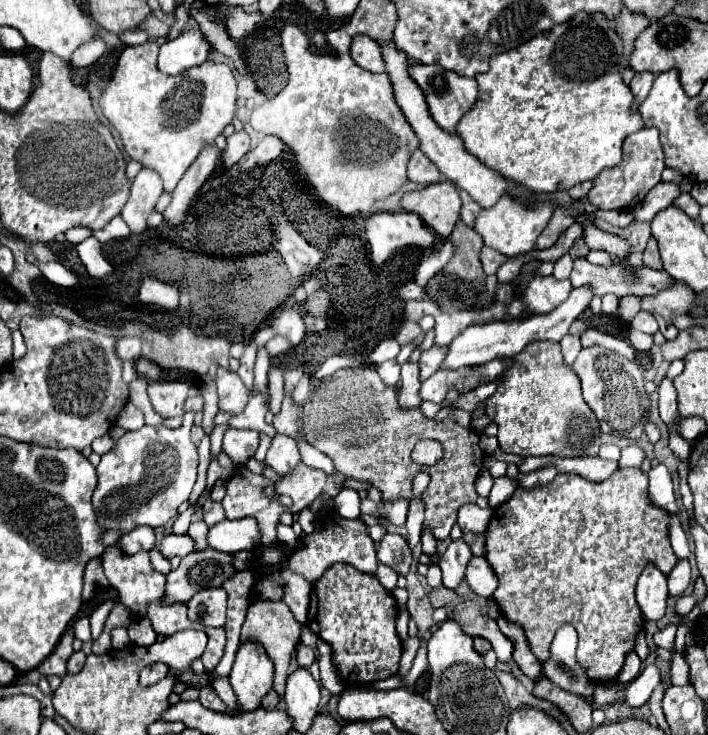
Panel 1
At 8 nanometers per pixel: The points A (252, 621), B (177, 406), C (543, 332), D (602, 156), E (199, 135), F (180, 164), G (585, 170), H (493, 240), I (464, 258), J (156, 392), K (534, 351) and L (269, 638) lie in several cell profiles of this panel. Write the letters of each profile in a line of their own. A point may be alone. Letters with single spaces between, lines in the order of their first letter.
A L
B J
C
D G
E F
H
I
K

